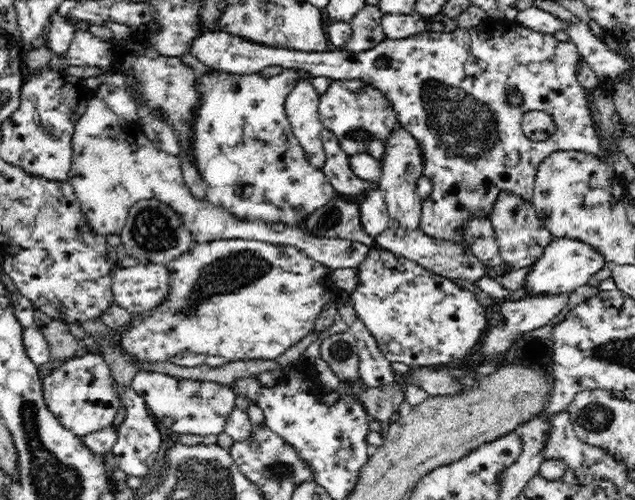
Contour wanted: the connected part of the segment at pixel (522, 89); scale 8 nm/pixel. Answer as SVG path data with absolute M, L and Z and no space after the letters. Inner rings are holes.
M506 17L502 18L491 18L486 21L486 24L481 24L479 27L470 27L470 29L460 29L446 33L446 32L434 32L434 31L422 31L418 35L412 35L408 39L388 39L385 37L382 41L378 42L372 49L366 49L360 51L360 53L354 53L344 49L330 49L323 52L297 52L292 49L280 49L276 46L262 45L259 42L248 41L247 38L238 37L235 34L228 33L226 30L218 32L208 31L203 32L199 36L196 36L194 41L191 43L191 47L188 48L190 55L196 57L208 65L211 70L217 70L228 74L248 75L259 73L270 65L280 65L283 69L290 68L293 70L302 70L304 73L311 75L312 77L326 77L327 79L336 80L360 80L366 81L366 84L372 86L375 90L383 93L383 95L392 103L393 109L397 114L399 123L404 129L408 129L408 133L416 139L416 142L420 143L420 148L424 150L423 156L423 172L422 177L429 179L432 182L432 193L427 200L423 200L421 207L421 221L419 228L427 233L430 237L443 238L446 241L459 242L466 246L464 238L462 238L462 232L460 229L464 227L465 222L468 222L473 216L476 218L491 218L491 214L494 208L494 201L498 199L500 193L509 191L515 193L520 197L523 197L526 201L532 201L534 179L536 179L536 167L548 157L552 152L555 151L580 151L586 154L599 155L602 151L602 141L598 137L598 129L594 126L592 121L592 115L590 115L590 109L588 109L588 103L590 103L591 95L586 95L586 90L582 88L582 85L578 82L579 69L578 63L582 58L578 51L578 46L574 42L563 42L558 41L553 34L546 32L540 32L529 27L522 25L518 20L510 20ZM516 90L522 96L522 105L515 107L509 103L509 92ZM531 111L540 111L546 113L549 117L552 117L552 121L556 126L554 133L550 137L546 138L545 141L534 142L533 140L527 139L523 133L521 126L521 120L523 116Z

